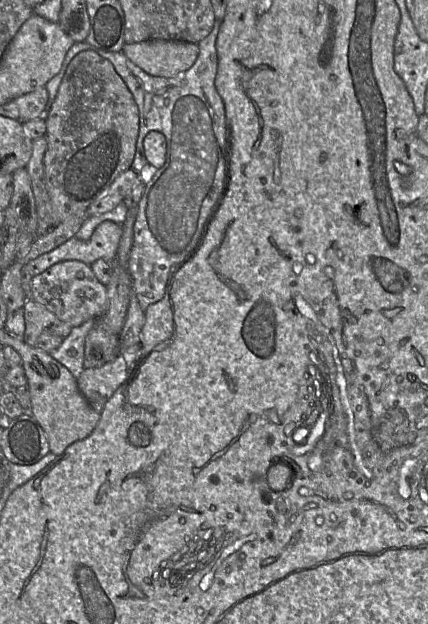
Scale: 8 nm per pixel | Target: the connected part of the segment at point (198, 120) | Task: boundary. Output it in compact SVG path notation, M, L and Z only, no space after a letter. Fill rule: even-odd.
M215 21L210 34L197 43L199 54L193 66L175 77L149 75L122 51L109 52L82 41L71 45L61 69L45 85L48 100L39 117L44 120L73 57L81 51L93 50L114 66L137 104L139 134L131 168L140 174L146 187L137 205L128 272L143 312L164 297L171 268L182 265L195 252L227 186L225 107L214 84L218 65L216 39L222 21ZM150 131L158 131L166 139L166 160L159 169L148 164L143 150L144 138Z

